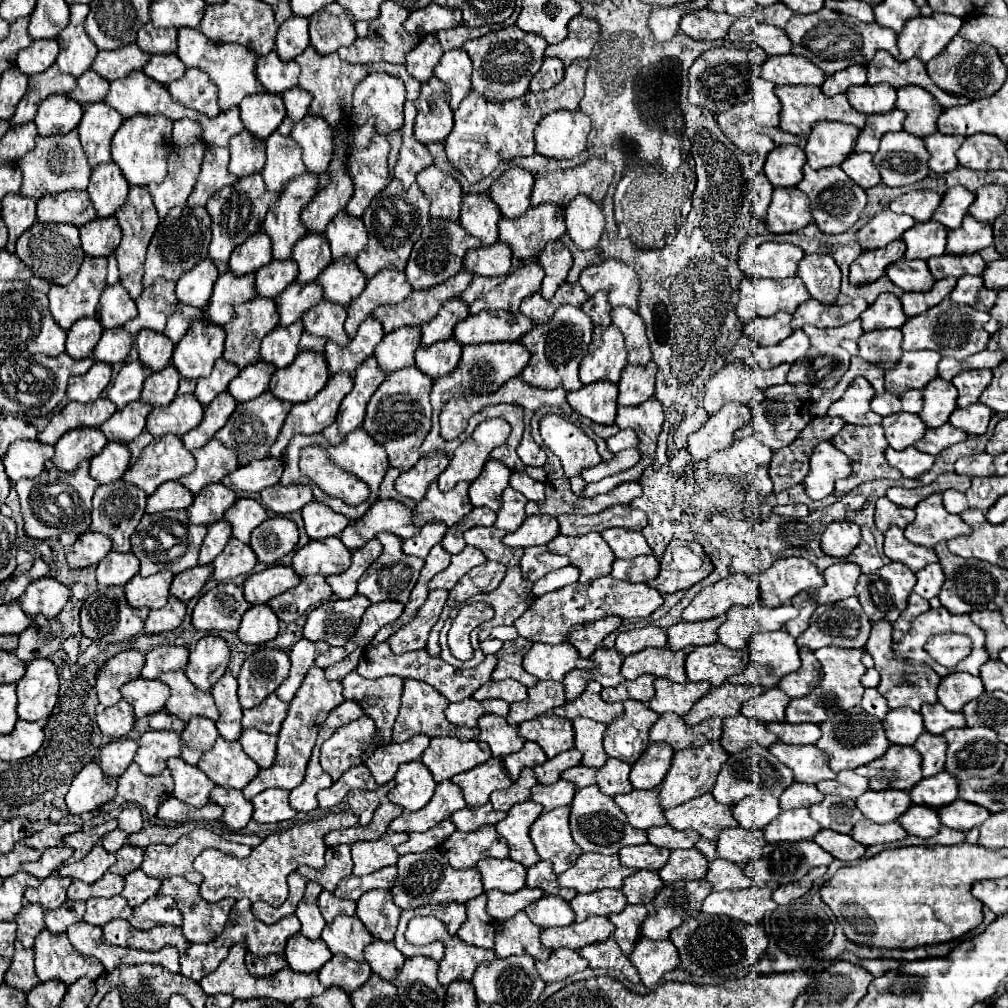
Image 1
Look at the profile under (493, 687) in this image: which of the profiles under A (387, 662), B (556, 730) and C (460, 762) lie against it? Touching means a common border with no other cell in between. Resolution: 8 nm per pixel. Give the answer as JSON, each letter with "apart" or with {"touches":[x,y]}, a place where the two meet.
{"A":{"touches":[481,685]},"B":"apart","C":"apart"}

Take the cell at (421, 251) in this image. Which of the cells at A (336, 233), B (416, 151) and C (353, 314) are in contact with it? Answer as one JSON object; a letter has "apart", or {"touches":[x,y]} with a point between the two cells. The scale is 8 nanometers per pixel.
{"A":"apart","B":"apart","C":{"touches":[407,281]}}

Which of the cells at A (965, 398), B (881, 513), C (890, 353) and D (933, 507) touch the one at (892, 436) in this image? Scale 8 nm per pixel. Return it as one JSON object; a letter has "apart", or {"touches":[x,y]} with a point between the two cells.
{"A":"apart","B":"apart","C":"apart","D":"apart"}

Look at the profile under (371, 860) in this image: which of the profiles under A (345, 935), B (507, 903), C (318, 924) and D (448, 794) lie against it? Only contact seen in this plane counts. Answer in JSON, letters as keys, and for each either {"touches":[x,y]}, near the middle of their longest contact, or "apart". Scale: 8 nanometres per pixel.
{"A":"apart","B":"apart","C":"apart","D":{"touches":[398,832]}}

